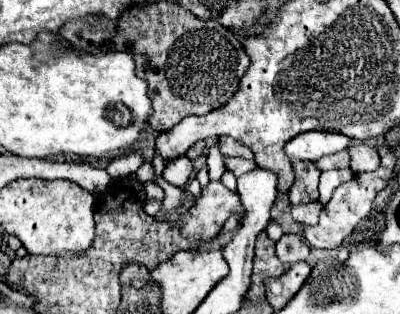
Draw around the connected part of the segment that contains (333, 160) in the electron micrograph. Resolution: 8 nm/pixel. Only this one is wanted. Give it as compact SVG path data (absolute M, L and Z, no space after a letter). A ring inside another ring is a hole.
M340 150L336 154L324 156L320 160L316 160L316 166L320 170L330 170L330 168L348 168L350 166L350 158L348 158L348 150Z

